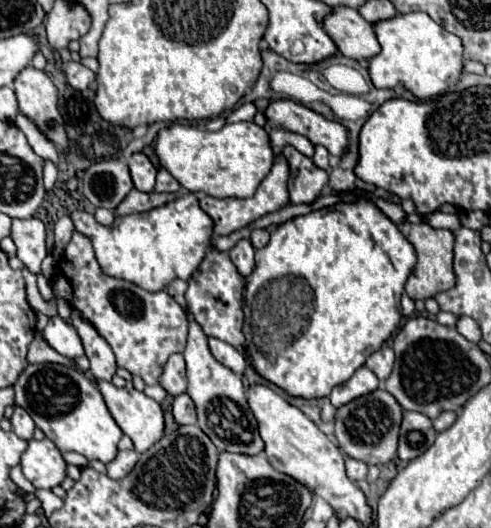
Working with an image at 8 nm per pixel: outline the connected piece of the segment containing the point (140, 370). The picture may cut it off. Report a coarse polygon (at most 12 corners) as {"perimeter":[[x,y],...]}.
{"perimeter":[[73,231],[53,299],[23,269],[33,311],[65,299],[109,343],[117,365],[157,385],[187,339],[187,315],[163,289],[101,271]]}

